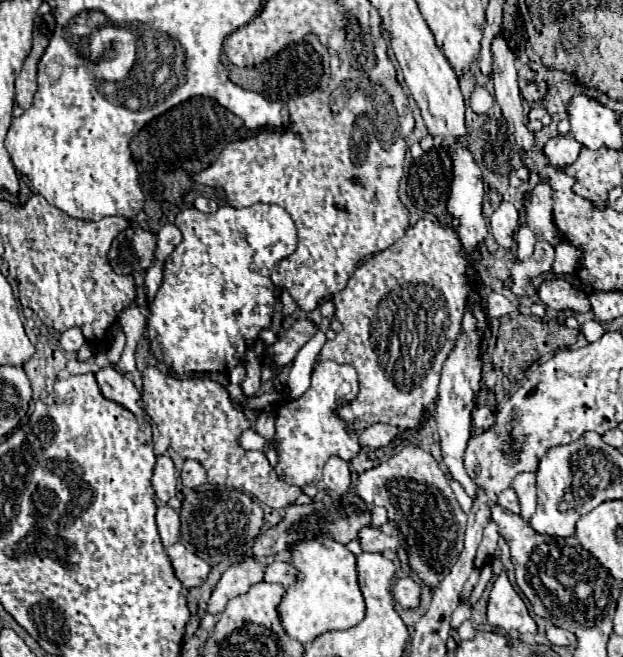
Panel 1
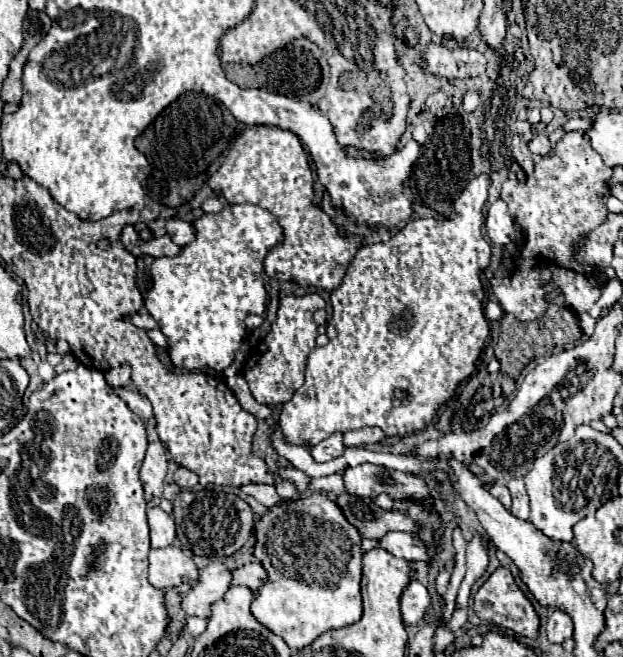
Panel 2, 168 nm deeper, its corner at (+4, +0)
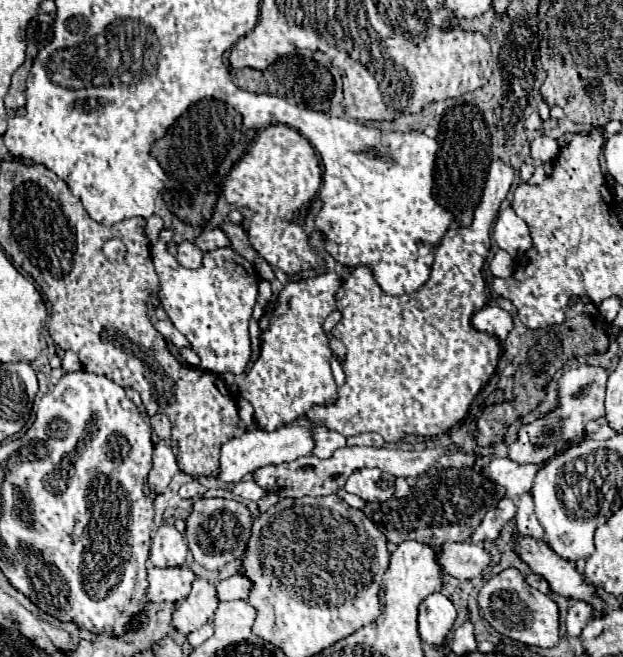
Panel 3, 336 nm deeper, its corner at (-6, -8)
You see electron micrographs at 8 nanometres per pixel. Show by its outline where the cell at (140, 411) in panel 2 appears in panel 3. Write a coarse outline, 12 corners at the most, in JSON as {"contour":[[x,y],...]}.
{"contour":[[166,415],[150,417],[154,433],[160,439],[170,439],[170,421]]}

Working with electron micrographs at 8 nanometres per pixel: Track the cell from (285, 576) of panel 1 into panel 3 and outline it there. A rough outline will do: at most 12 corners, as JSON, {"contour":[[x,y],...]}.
{"contour":[[234,575],[216,583],[220,601],[248,599],[252,579]]}

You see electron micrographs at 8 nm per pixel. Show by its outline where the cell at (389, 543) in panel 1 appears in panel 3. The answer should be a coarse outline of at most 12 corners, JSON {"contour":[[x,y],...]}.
{"contour":[[470,541],[444,543],[436,561],[460,581],[478,577],[490,553]]}

